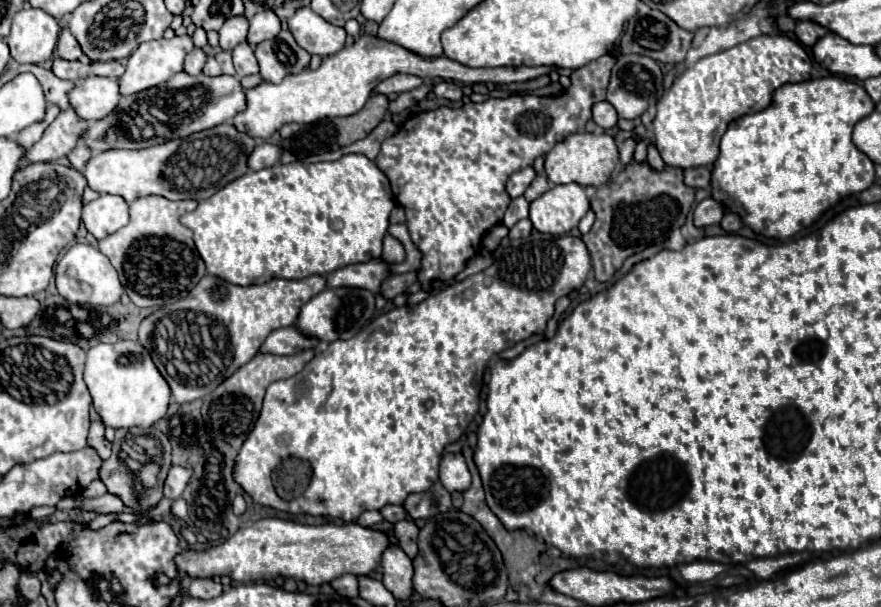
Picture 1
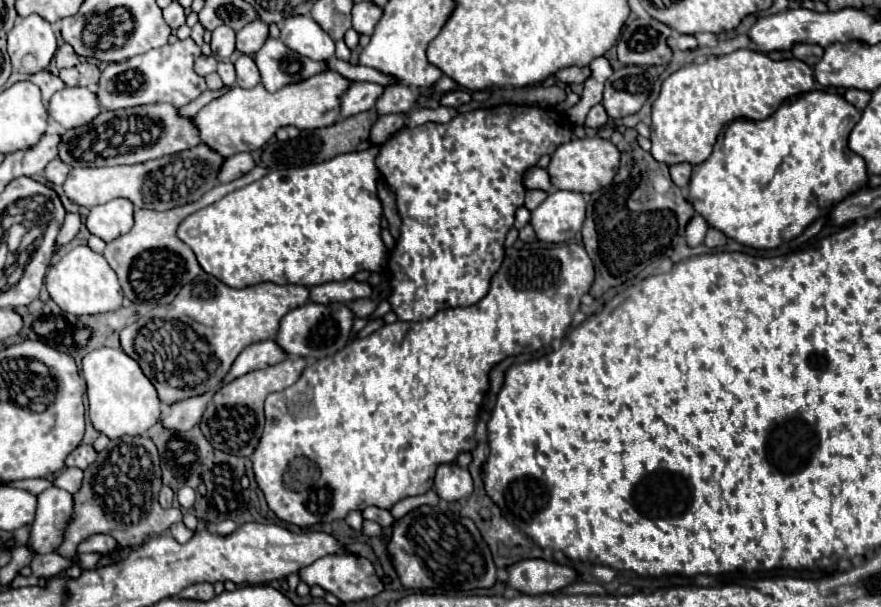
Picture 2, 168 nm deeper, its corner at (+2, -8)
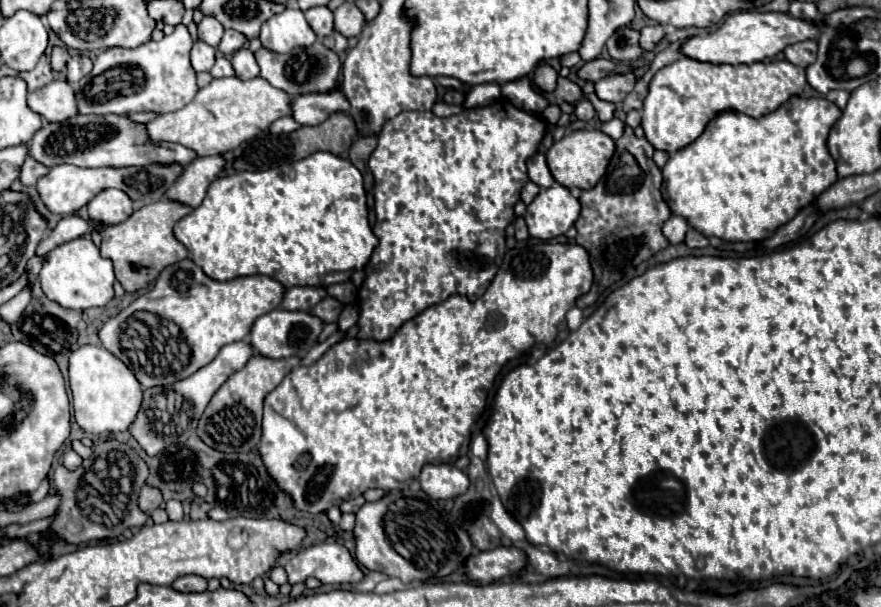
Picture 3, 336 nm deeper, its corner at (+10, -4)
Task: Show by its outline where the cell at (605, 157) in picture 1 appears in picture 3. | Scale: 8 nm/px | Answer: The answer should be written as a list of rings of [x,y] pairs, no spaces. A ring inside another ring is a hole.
[[[582,129],[582,131],[570,131],[570,135],[564,135],[560,141],[556,141],[548,153],[546,153],[546,161],[550,167],[550,173],[554,175],[554,179],[572,189],[592,189],[600,177],[606,173],[606,167],[610,163],[614,155],[614,145],[612,145],[612,137],[602,133],[600,129]]]

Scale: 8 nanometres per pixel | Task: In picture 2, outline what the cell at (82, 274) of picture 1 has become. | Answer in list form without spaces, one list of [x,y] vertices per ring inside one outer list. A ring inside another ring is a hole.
[[[88,245],[74,247],[58,263],[50,267],[50,271],[46,273],[46,289],[62,311],[78,317],[116,311],[122,307],[122,299],[124,299],[116,273],[110,269],[106,259],[94,253]]]

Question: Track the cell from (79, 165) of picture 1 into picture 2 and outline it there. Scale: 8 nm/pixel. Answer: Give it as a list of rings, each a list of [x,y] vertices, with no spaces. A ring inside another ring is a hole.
[[[54,159],[54,161],[50,161],[50,163],[46,165],[44,173],[46,173],[46,179],[50,179],[50,181],[56,183],[56,185],[62,185],[62,183],[66,181],[68,173],[70,173],[70,167],[68,167],[62,159]]]

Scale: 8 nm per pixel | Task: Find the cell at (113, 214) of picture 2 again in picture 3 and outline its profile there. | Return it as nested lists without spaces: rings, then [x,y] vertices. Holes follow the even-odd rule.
[[[104,189],[88,203],[88,215],[106,225],[118,225],[134,213],[134,201],[120,189]]]

